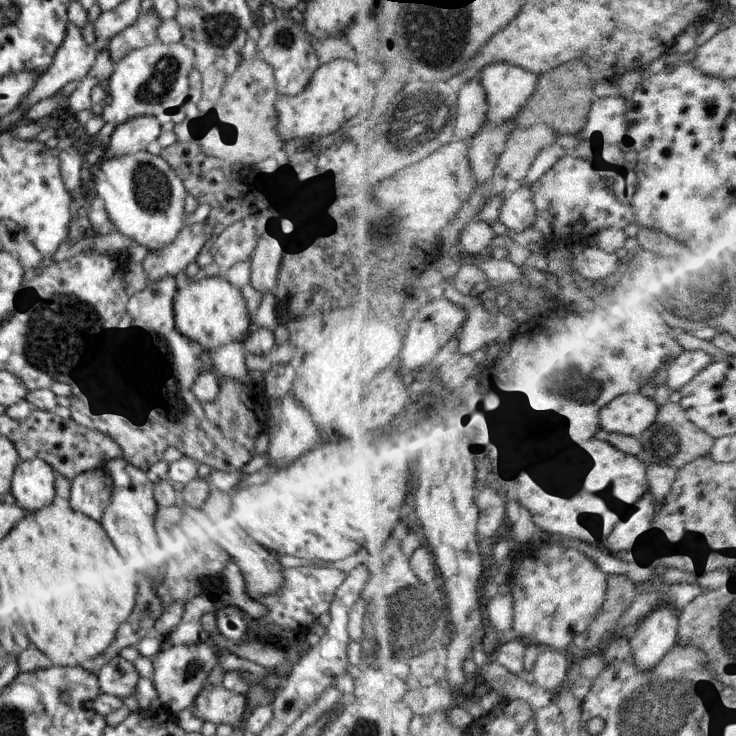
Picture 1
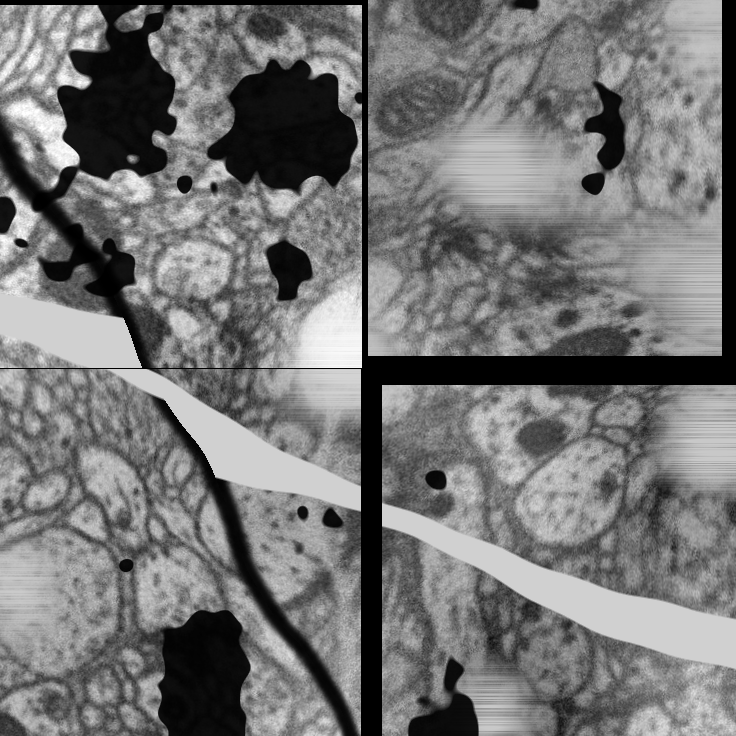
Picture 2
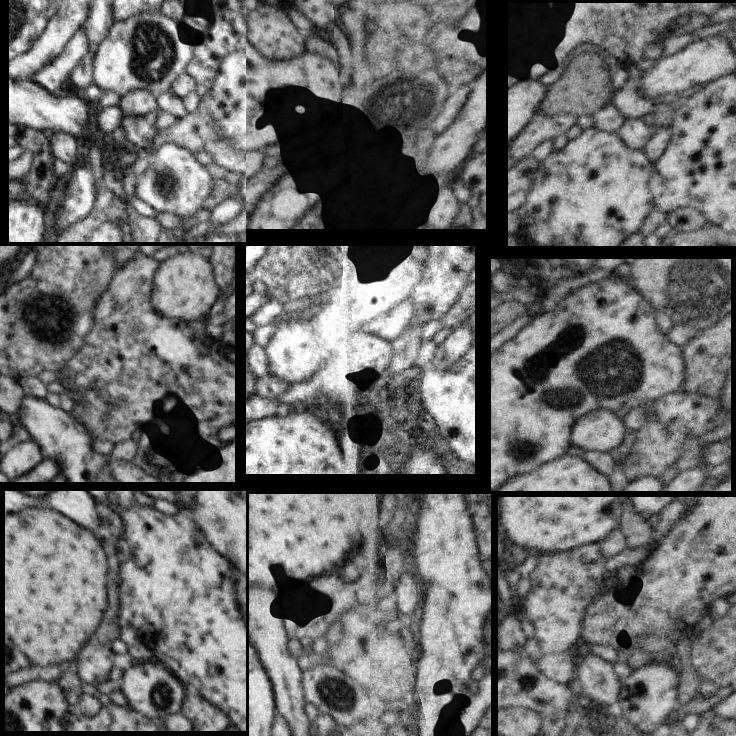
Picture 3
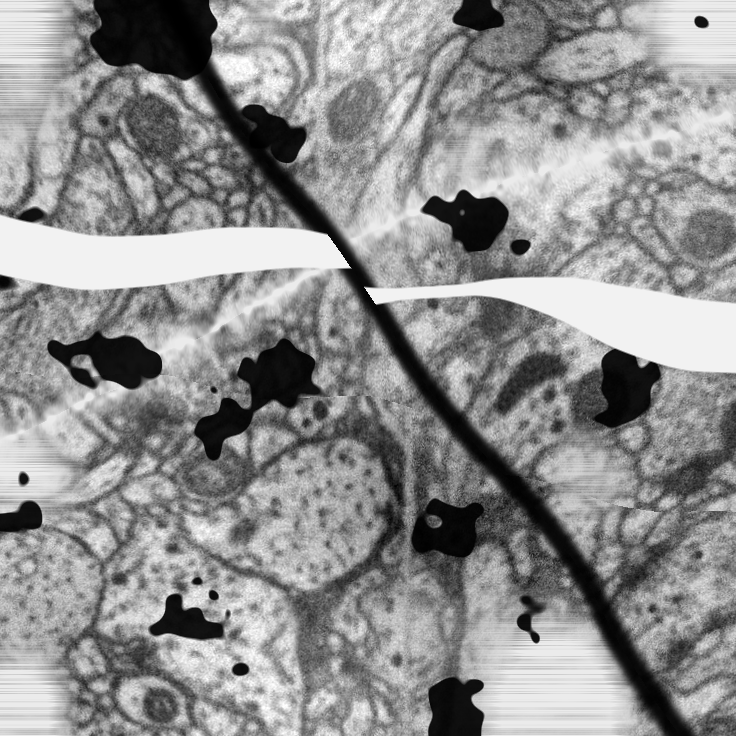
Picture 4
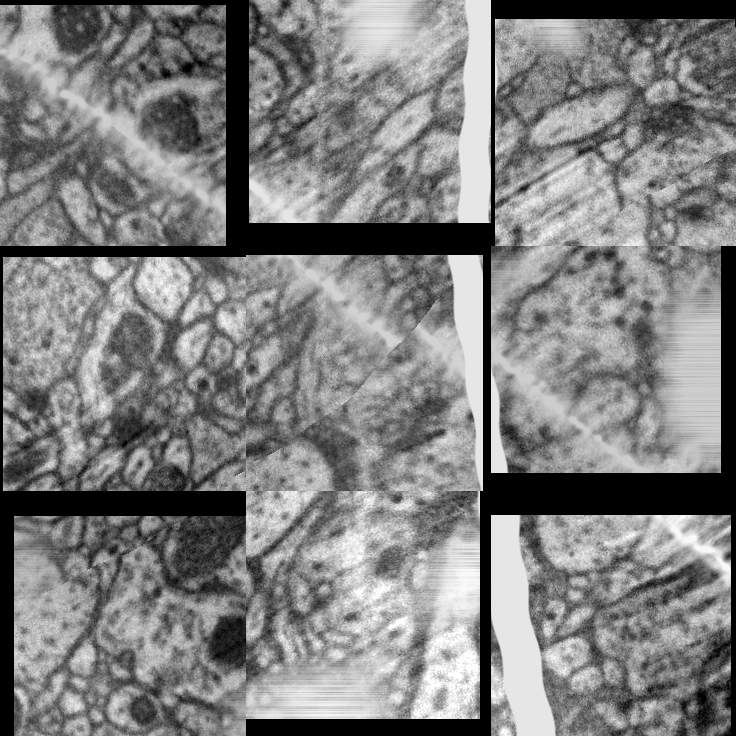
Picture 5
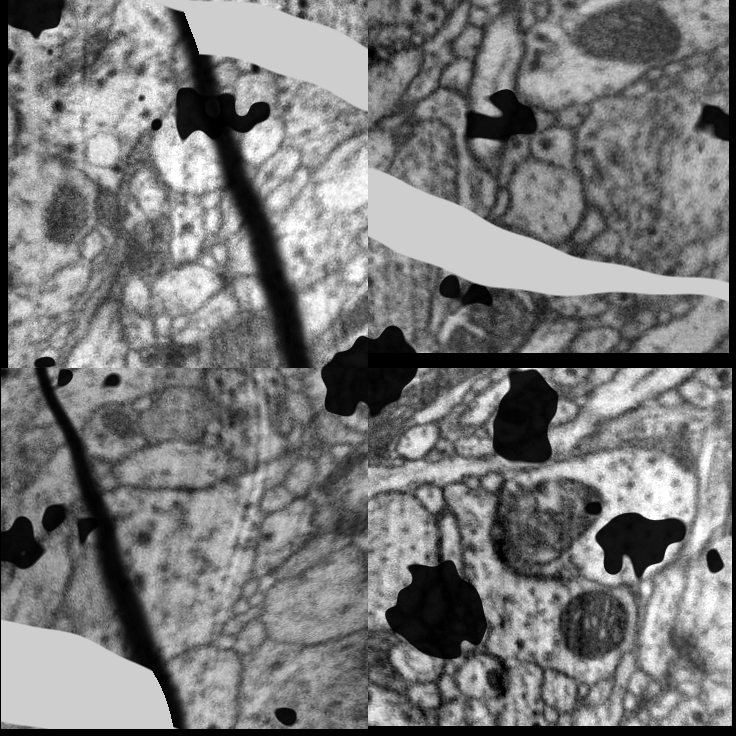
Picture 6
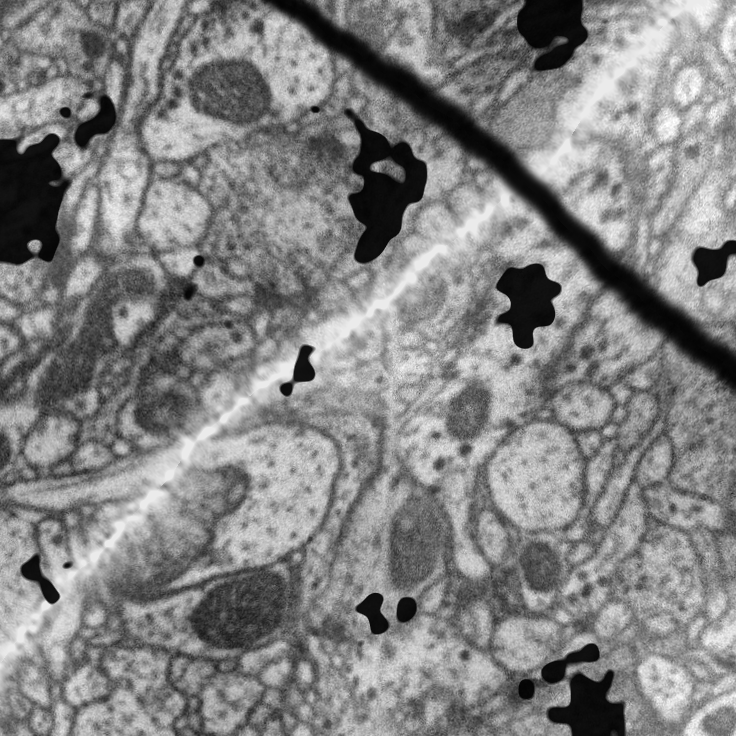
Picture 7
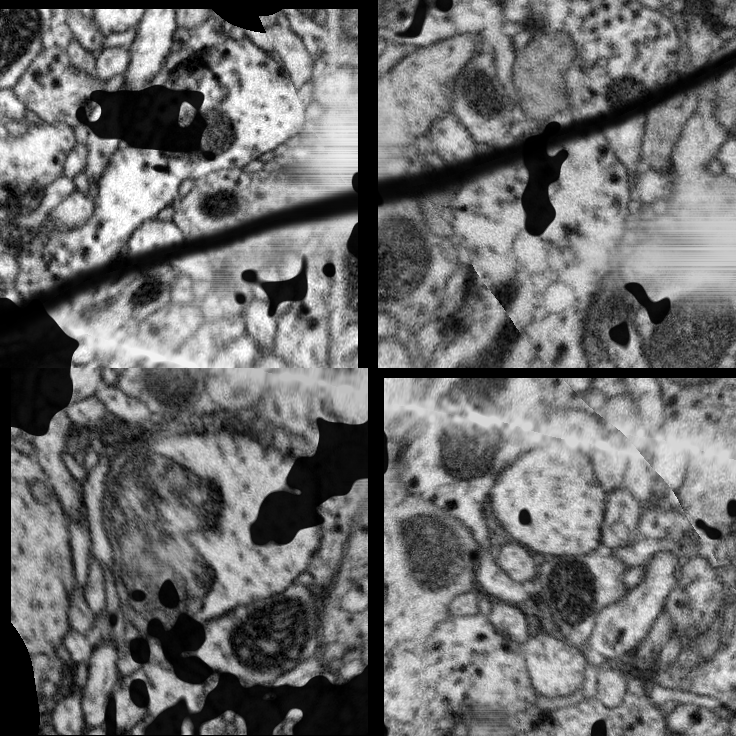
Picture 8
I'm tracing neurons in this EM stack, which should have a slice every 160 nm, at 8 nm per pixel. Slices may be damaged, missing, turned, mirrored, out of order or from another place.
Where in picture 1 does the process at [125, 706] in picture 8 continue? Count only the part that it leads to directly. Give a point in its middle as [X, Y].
[181, 668]

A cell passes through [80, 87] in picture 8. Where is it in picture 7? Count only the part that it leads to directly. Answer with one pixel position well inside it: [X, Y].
[62, 29]

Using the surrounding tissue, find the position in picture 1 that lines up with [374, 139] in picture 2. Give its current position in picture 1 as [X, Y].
[377, 162]

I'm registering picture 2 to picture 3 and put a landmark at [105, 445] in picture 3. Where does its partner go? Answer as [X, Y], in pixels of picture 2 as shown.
[124, 466]

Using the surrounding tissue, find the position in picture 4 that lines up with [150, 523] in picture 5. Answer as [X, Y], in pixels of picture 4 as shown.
[183, 495]

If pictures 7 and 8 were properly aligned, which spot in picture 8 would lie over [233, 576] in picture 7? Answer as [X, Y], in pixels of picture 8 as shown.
[249, 603]

